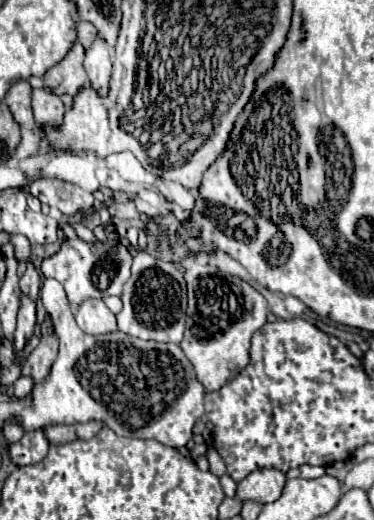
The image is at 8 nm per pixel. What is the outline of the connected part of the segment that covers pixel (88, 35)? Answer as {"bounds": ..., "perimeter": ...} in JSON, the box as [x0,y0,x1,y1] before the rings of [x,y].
{"bounds":[76,21,98,47],"perimeter":[[[78,21],[76,23],[76,31],[78,31],[78,41],[84,47],[90,47],[92,41],[94,41],[94,37],[96,37],[96,33],[98,33],[96,27],[92,23],[88,23],[88,21]]]}

